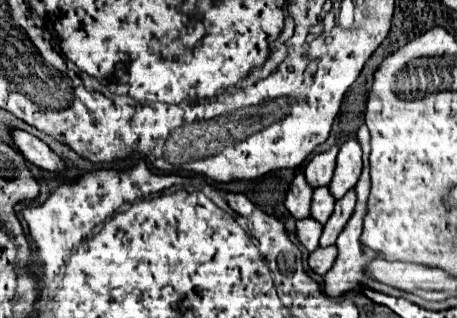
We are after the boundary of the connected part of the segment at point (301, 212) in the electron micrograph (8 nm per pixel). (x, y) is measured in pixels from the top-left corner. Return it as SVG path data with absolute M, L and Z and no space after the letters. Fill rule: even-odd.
M302 172L296 174L296 178L292 180L292 184L298 188L298 194L288 192L288 196L286 196L286 200L284 200L284 206L286 206L286 210L290 212L290 216L294 216L296 220L308 218L308 216L310 216L310 200L312 200L312 192L314 192L314 190L306 184Z

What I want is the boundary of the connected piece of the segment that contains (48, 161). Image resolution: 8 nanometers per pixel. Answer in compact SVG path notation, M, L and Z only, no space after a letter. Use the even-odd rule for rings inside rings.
M14 130L12 132L14 144L16 148L24 154L24 158L32 164L36 164L42 170L54 172L54 174L62 174L66 170L64 160L60 160L60 156L56 156L42 140L38 140L36 136L24 132L24 130Z

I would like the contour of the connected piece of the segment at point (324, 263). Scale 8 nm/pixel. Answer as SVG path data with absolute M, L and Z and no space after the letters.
M334 246L318 248L318 250L314 250L314 252L308 256L308 266L310 266L312 272L324 276L324 274L332 268L334 260L336 260L336 248L334 248Z

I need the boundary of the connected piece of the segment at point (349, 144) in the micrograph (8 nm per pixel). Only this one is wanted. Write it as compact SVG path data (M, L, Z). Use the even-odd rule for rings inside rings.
M346 140L338 152L338 162L334 170L334 178L330 182L330 192L334 200L340 200L348 190L356 186L362 170L362 150L358 140Z

